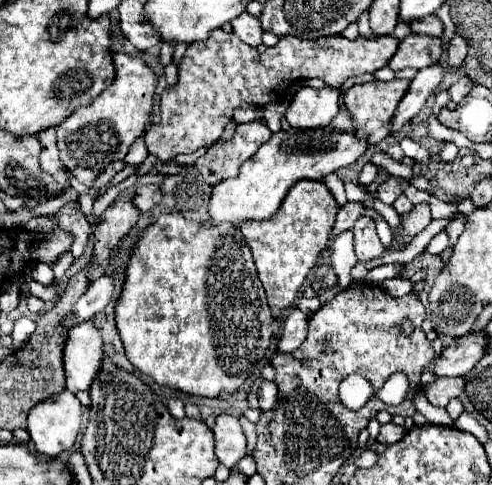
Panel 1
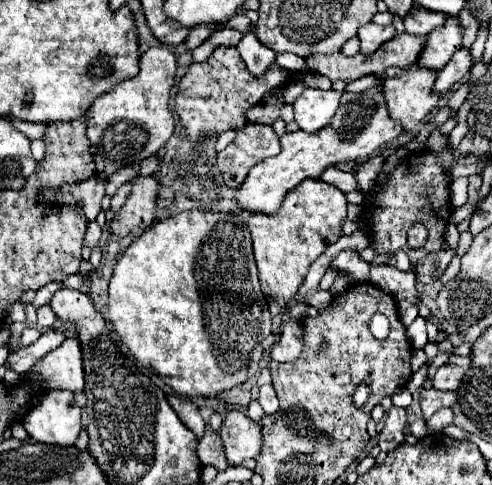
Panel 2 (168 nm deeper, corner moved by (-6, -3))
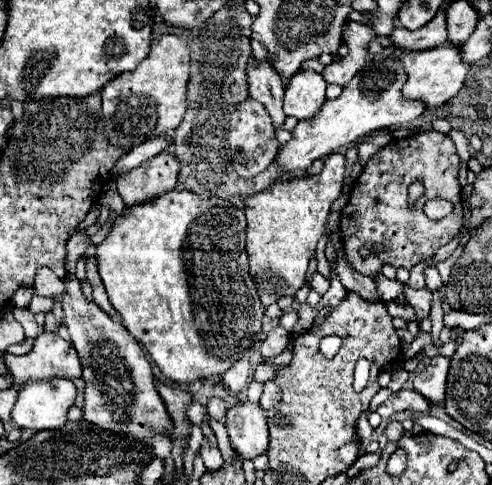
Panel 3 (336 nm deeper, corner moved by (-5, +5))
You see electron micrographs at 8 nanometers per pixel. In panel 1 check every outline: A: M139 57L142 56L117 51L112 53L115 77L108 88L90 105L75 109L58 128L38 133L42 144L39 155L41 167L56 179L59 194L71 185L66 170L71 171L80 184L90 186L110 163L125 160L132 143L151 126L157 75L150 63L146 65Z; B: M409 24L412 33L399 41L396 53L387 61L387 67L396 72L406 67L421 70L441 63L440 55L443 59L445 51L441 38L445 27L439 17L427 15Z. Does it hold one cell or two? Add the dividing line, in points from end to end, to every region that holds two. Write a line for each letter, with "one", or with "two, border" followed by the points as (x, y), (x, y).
A: two, border (55, 128), (56, 148), (59, 159), (66, 169)
B: two, border (412, 33), (438, 36), (440, 38)

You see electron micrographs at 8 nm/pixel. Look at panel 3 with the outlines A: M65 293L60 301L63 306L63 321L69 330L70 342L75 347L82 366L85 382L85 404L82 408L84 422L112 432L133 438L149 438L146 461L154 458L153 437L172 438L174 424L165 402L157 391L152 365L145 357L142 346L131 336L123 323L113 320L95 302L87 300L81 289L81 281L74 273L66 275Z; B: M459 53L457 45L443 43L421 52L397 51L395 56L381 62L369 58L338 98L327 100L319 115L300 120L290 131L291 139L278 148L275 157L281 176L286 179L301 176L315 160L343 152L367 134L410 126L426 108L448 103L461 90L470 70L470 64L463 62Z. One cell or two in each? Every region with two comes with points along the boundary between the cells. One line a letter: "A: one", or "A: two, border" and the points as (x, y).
A: one
B: two, border (396, 55), (406, 75), (402, 84), (401, 94), (407, 99), (420, 100), (425, 108)

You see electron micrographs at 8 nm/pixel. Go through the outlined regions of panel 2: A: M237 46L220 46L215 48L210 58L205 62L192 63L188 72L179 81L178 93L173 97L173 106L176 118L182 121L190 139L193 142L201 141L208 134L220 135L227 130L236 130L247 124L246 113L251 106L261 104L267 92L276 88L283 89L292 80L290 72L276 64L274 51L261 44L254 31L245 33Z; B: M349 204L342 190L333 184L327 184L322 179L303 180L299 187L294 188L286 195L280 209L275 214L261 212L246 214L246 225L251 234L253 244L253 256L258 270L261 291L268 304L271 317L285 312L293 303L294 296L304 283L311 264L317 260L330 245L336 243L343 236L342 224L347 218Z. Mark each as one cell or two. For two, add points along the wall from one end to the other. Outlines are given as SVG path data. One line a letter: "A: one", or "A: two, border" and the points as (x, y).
A: two, border (235, 46), (245, 66), (255, 76), (260, 76), (272, 63), (275, 63)
B: one

